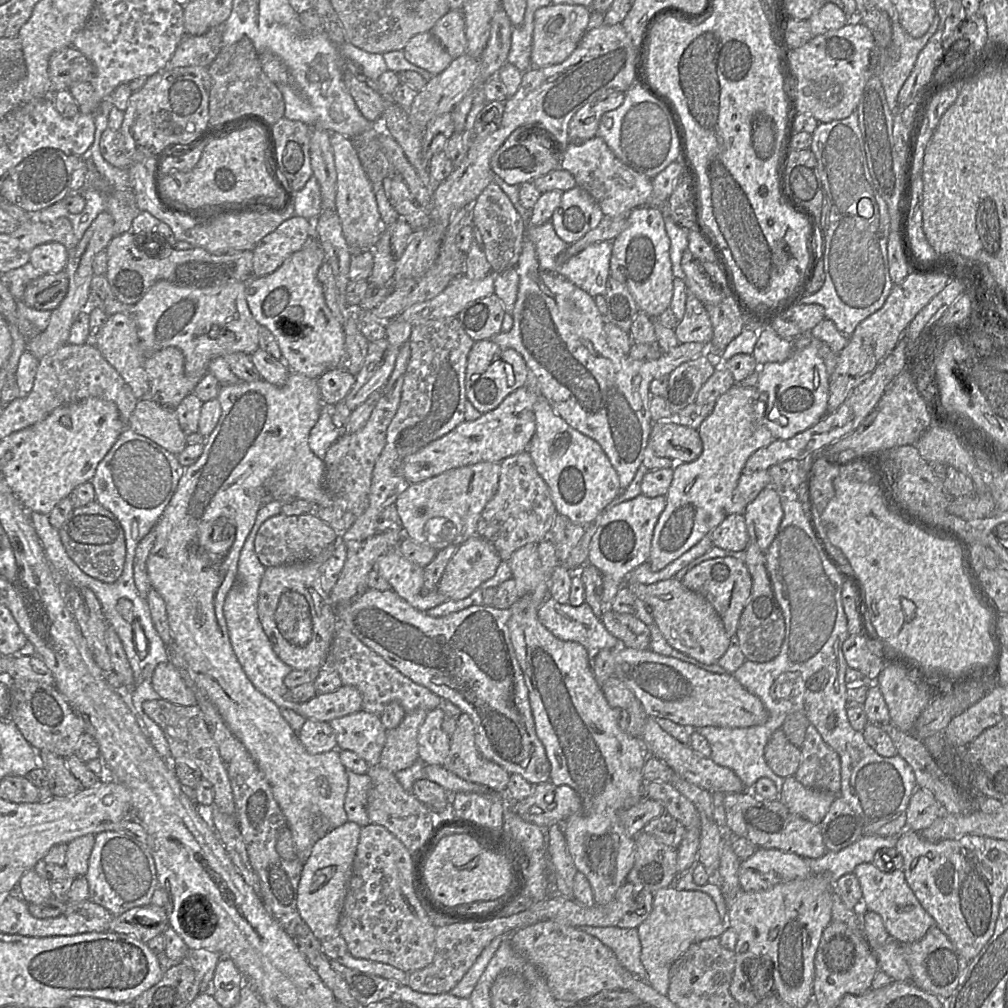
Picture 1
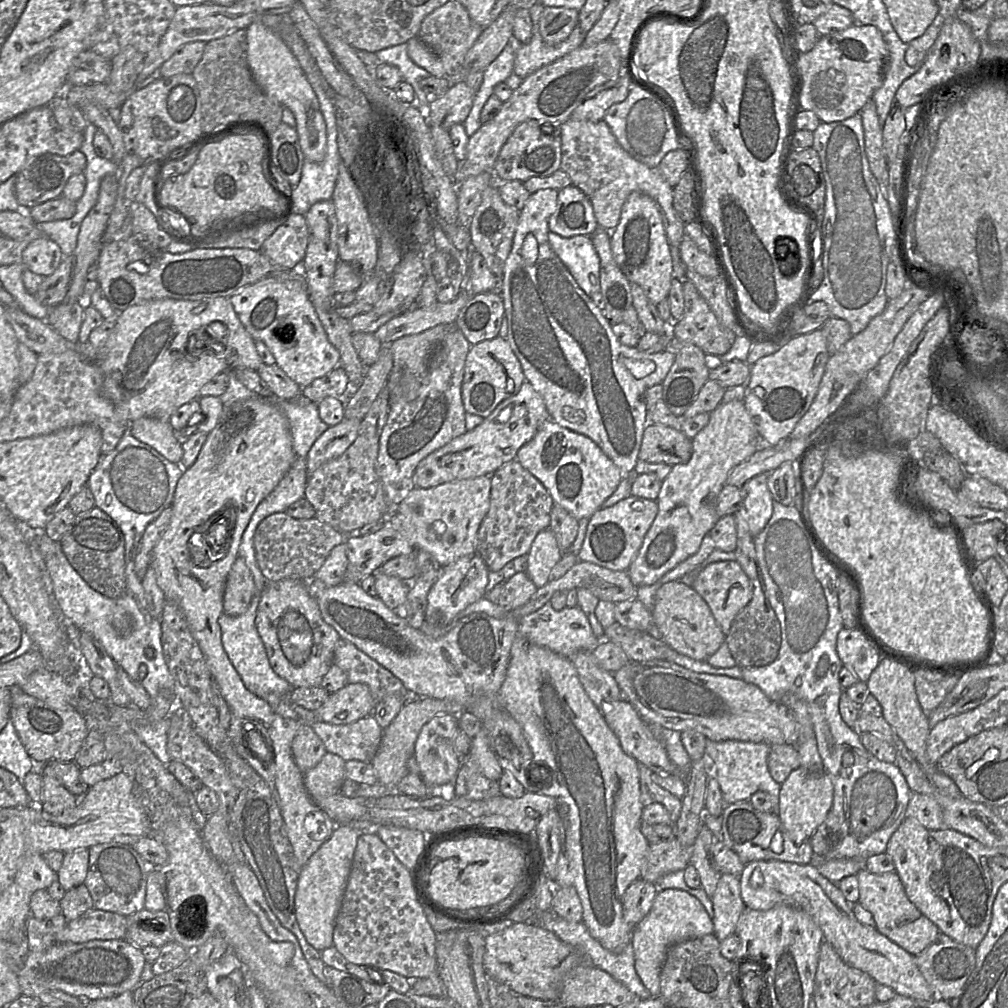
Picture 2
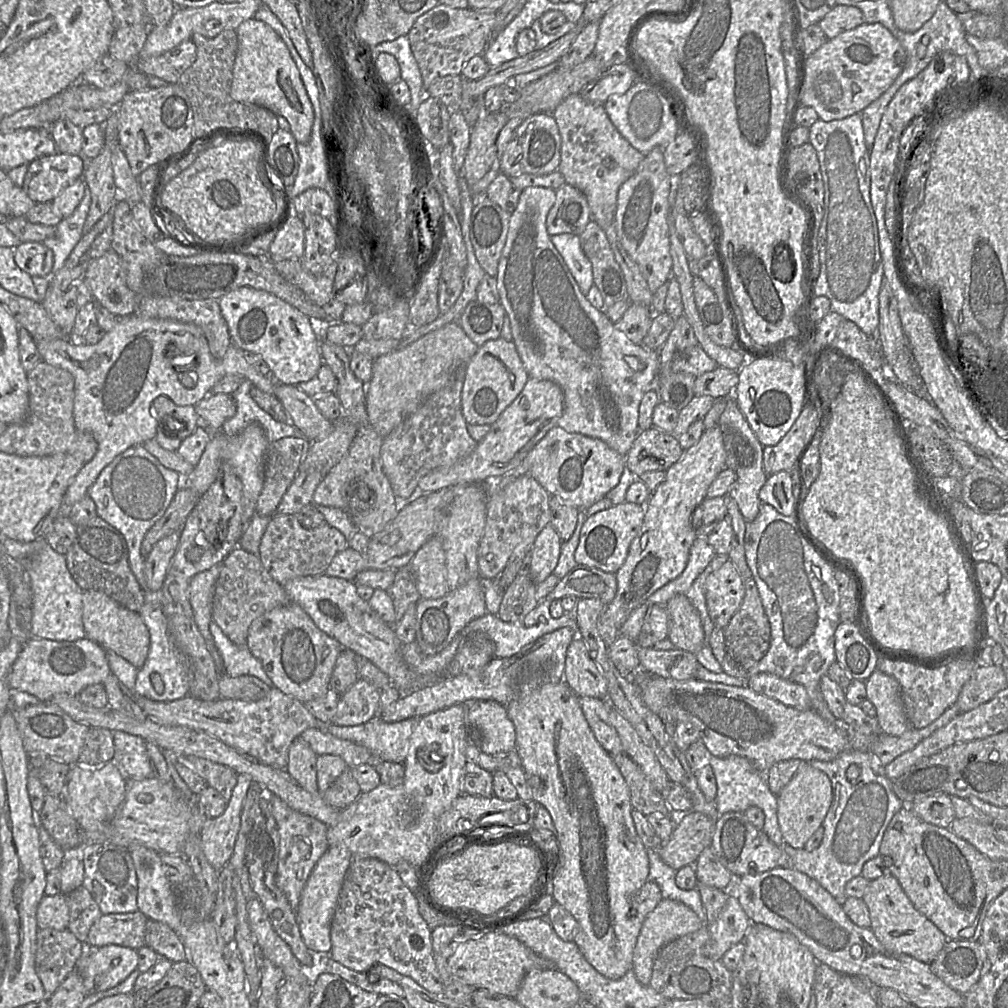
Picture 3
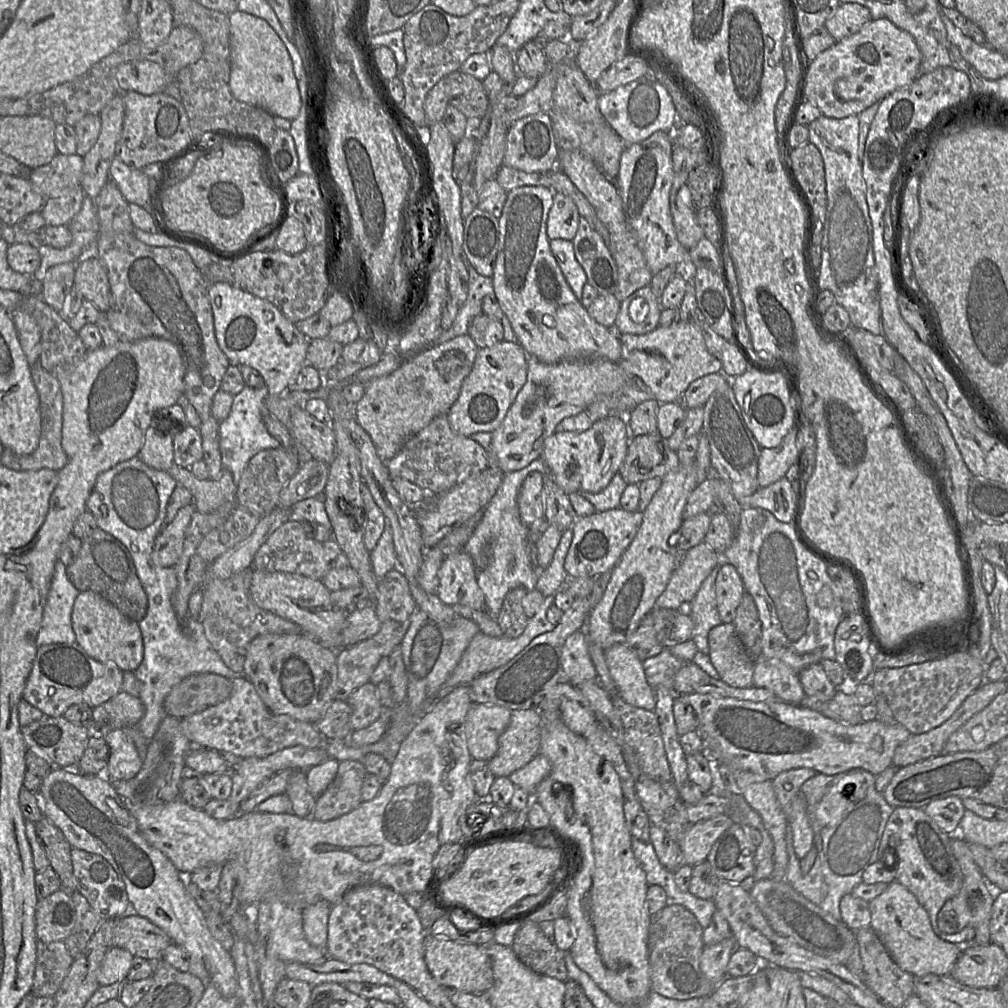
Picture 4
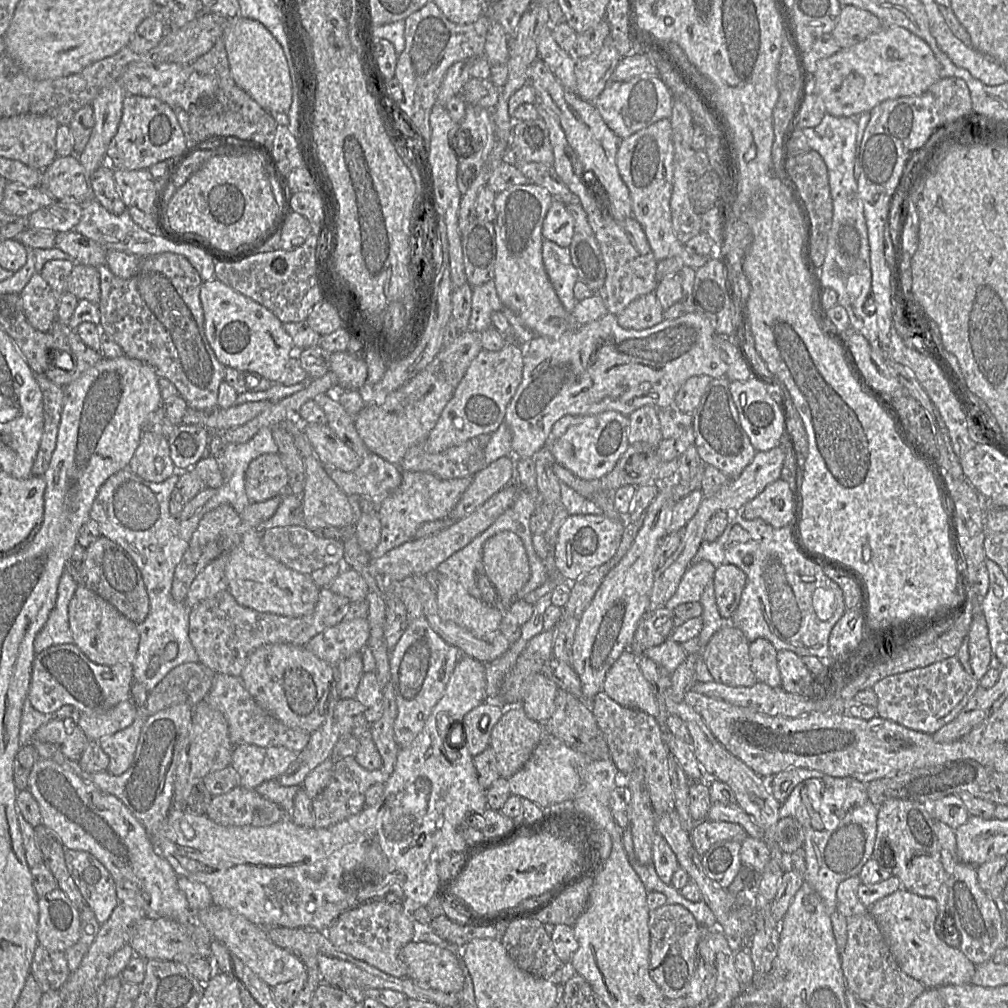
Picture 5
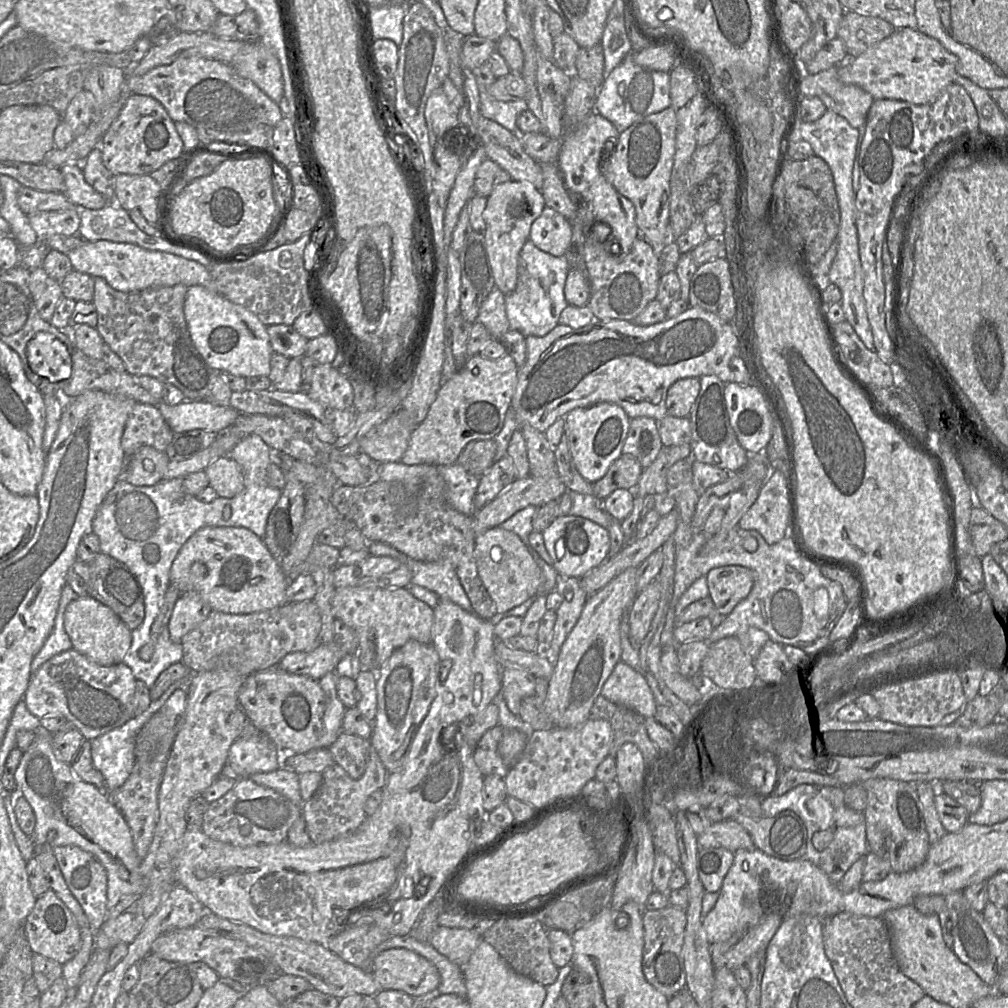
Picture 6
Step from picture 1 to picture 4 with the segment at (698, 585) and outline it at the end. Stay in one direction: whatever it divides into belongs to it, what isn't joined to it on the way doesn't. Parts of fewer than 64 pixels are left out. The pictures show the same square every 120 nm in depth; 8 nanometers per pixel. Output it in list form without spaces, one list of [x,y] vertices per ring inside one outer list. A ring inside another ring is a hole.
[[[723,562],[715,581],[718,613],[723,623],[732,623],[745,593],[743,580],[737,569]]]

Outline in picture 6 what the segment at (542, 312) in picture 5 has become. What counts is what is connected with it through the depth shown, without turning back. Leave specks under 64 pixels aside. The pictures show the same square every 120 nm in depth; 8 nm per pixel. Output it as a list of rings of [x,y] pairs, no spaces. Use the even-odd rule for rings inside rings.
[[[510,180],[496,186],[487,197],[483,212],[486,250],[495,285],[505,295],[511,293],[517,285],[520,251],[529,240],[532,223],[545,207],[540,190],[528,181]]]

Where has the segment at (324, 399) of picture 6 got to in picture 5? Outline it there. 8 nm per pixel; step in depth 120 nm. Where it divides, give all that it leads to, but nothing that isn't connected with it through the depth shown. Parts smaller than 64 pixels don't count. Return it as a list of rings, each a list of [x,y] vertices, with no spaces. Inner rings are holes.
[[[340,351],[331,354],[330,371],[337,376],[339,391],[360,390],[366,382],[367,364],[362,354]]]

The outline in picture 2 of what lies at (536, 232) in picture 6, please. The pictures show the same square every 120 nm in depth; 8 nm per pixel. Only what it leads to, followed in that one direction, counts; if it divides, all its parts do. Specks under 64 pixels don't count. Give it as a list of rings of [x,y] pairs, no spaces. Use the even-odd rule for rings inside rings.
[[[574,185],[558,190],[556,209],[548,226],[549,231],[564,238],[592,235],[599,228],[589,198]]]

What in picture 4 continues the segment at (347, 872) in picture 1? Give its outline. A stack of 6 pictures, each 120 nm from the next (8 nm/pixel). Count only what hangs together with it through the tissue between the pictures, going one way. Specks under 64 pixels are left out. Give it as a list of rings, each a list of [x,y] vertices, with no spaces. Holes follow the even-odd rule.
[[[321,900],[303,910],[303,930],[308,942],[326,951],[328,939],[328,919],[332,905]]]

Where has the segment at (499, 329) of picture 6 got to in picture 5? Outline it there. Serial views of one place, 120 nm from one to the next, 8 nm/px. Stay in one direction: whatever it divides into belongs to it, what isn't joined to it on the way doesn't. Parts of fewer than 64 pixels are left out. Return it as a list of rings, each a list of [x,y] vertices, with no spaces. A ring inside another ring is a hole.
[[[494,279],[474,287],[468,331],[481,333],[490,328],[492,326],[492,313],[502,311],[503,307],[496,291]]]

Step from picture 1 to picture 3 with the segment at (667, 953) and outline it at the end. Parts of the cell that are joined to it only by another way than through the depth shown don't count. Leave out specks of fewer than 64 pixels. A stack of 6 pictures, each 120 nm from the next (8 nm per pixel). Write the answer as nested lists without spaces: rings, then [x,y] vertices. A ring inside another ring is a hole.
[[[663,898],[643,919],[633,951],[633,971],[636,979],[643,985],[649,985],[653,964],[661,948],[681,936],[699,930],[703,925],[704,923],[690,907],[680,901]]]

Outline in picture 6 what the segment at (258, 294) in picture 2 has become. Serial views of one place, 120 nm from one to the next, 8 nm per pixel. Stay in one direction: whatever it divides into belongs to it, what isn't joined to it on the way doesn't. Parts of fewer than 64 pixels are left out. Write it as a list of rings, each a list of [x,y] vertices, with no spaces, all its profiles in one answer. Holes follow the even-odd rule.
[[[199,285],[188,287],[183,311],[191,340],[211,368],[244,378],[268,377],[274,351],[267,326],[254,313]]]

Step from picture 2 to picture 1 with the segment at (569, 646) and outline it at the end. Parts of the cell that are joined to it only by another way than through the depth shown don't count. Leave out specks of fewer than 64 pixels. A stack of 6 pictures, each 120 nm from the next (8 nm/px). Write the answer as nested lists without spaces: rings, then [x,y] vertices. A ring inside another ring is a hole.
[[[550,597],[539,608],[538,619],[555,637],[577,642],[590,653],[623,647],[622,642],[605,628],[587,602],[572,606]]]

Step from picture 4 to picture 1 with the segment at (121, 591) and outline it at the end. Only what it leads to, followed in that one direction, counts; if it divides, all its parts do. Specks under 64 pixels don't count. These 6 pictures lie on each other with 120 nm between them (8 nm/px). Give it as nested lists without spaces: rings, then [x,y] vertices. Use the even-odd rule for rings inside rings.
[[[97,501],[74,508],[59,535],[68,556],[85,574],[105,583],[118,580],[124,568],[126,541],[120,522],[108,509]]]

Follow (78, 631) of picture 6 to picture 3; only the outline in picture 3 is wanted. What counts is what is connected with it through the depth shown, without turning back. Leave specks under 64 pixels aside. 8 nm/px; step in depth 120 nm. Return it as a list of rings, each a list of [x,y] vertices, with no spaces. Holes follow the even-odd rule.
[[[86,590],[83,592],[82,621],[86,638],[99,644],[105,651],[114,652],[140,669],[149,651],[149,632],[141,616],[119,605],[101,591]]]

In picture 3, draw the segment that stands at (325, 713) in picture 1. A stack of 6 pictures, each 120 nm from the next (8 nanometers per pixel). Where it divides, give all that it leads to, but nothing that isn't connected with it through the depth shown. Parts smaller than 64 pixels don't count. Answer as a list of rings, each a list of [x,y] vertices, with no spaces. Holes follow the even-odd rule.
[[[359,679],[339,695],[337,710],[331,723],[337,726],[363,724],[379,713],[380,691]]]

